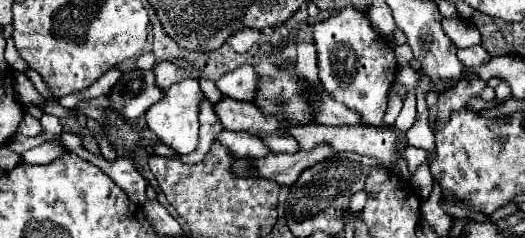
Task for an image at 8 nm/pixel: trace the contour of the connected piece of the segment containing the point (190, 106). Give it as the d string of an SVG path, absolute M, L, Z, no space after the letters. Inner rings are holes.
M183 79L181 83L173 83L169 91L165 91L165 97L159 103L151 105L149 111L145 113L147 127L175 151L193 153L199 141L199 103L201 99L203 99L203 91L195 79Z

